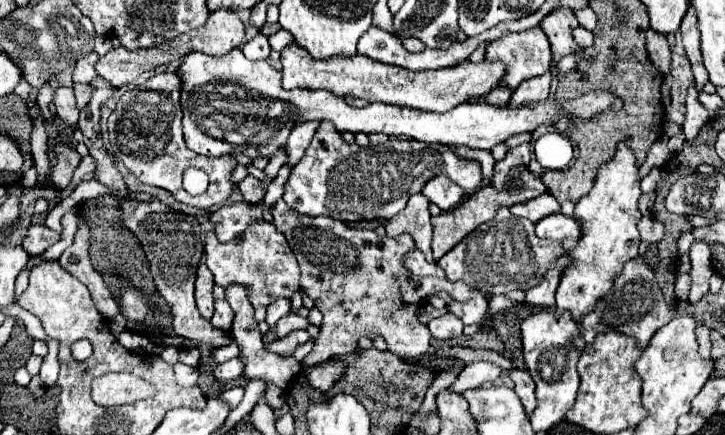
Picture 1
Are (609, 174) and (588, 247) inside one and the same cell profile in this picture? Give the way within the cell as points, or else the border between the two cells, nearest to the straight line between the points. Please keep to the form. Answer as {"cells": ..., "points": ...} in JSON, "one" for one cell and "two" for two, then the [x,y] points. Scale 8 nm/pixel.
{"cells":"one","points":[[603,213]]}

